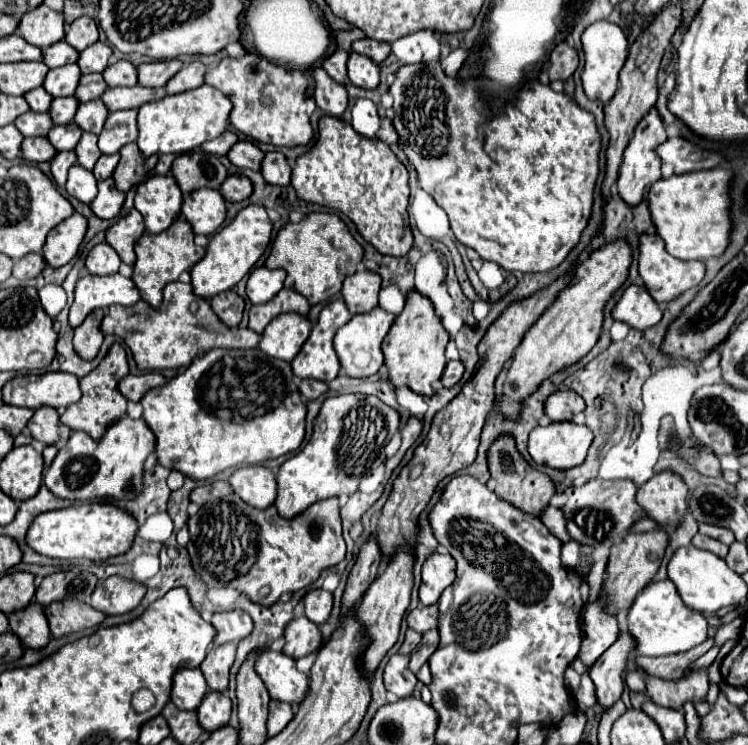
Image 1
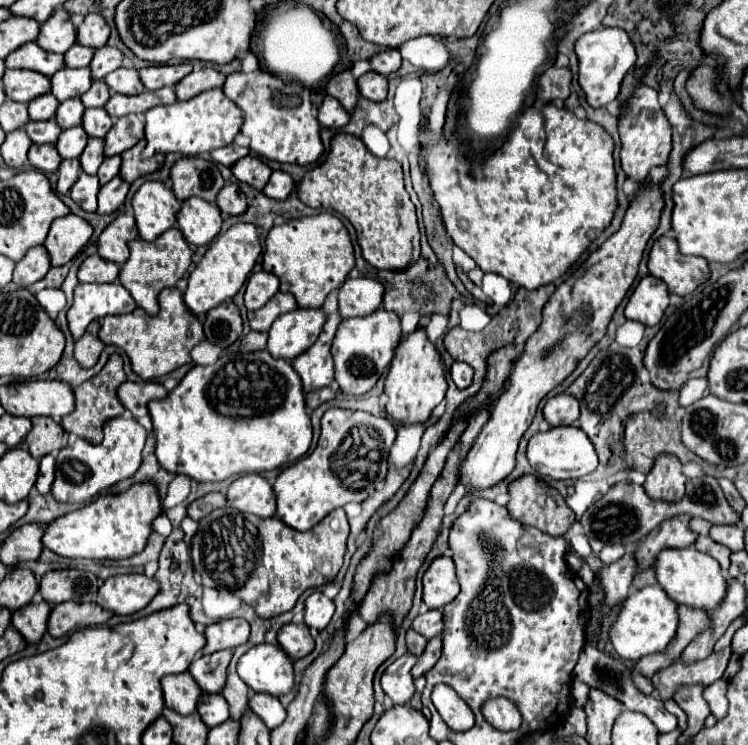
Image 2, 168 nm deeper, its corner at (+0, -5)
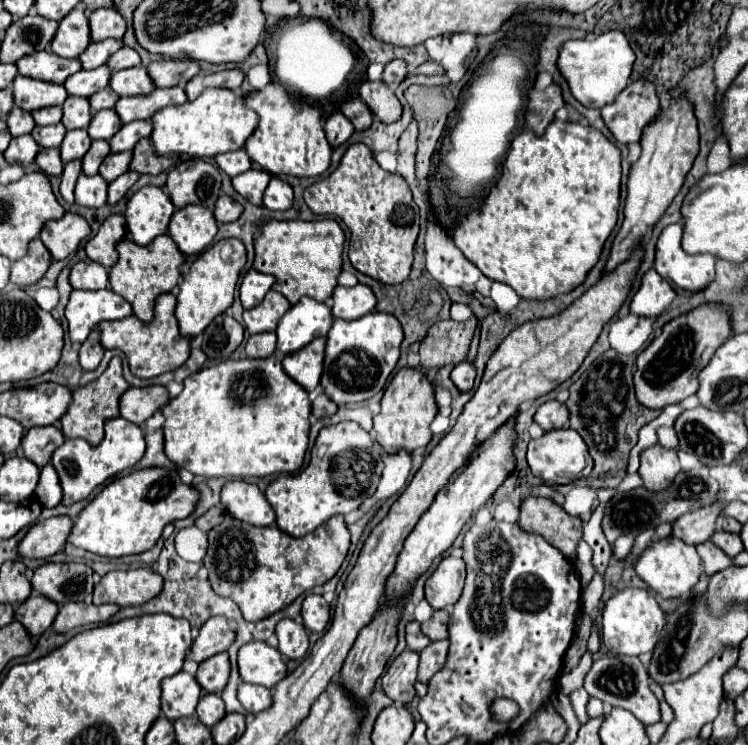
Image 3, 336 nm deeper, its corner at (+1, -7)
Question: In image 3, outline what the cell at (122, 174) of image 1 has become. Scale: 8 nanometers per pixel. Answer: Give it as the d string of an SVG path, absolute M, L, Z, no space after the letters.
M140 139L132 153L134 157L130 163L130 171L136 171L140 175L158 175L160 171L170 169L170 165L162 165L162 157L152 151L150 139Z

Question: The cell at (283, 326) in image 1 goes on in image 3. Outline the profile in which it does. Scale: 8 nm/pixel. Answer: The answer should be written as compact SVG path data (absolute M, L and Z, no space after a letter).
M302 297L294 307L290 307L278 323L278 351L290 355L306 347L312 339L324 337L334 323L330 309L324 303Z

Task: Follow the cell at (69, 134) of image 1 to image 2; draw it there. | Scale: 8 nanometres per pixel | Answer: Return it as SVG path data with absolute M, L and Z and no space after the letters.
M81 125L61 131L59 141L55 143L61 159L77 159L83 153L85 145L87 145L87 135Z

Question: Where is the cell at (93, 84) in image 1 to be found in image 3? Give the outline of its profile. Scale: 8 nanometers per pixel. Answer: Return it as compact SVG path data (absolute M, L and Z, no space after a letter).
M106 87L106 89L98 91L98 93L94 93L92 97L88 97L90 107L92 107L92 113L96 113L96 111L100 111L100 109L112 109L118 99L120 99L120 97L118 97L110 87Z

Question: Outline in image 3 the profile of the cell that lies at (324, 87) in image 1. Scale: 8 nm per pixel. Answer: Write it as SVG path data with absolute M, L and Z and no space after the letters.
M334 111L326 117L324 123L324 131L326 131L326 139L332 147L342 145L352 133L354 133L354 125L348 121L348 117L344 117L340 111Z

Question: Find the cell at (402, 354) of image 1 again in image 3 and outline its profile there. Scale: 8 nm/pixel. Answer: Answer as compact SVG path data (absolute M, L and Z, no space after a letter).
M402 367L386 387L382 395L382 411L374 417L376 441L384 447L386 453L396 453L398 449L414 451L418 447L426 447L432 439L430 423L438 413L436 405L436 389L434 383L426 377L426 373L418 367Z

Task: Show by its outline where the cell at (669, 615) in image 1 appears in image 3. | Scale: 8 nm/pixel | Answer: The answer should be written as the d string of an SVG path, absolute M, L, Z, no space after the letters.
M624 589L606 601L602 611L602 641L614 655L650 653L666 625L664 611L646 589Z

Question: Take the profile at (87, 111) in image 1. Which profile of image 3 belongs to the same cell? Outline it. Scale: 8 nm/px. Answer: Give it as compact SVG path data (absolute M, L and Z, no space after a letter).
M104 109L92 117L92 121L88 125L88 135L90 135L90 139L106 139L108 141L120 127L122 127L122 123L116 117L116 111Z

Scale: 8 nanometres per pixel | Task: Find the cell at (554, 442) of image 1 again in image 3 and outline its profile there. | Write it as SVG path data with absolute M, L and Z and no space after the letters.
M560 429L560 431L548 431L538 439L532 439L528 445L528 465L530 471L540 477L542 481L554 481L554 483L572 483L580 477L588 477L594 469L594 461L588 453L588 447L584 439L574 429Z

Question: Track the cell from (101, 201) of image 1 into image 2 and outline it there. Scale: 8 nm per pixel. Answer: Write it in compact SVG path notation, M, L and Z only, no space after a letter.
M119 175L115 179L111 179L99 191L99 209L97 209L97 213L109 215L109 213L117 211L123 205L123 201L127 197L127 191L129 191L129 183L125 183Z

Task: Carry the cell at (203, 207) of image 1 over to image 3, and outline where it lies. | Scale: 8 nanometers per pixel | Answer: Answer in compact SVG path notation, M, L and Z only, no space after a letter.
M186 205L174 211L168 233L184 255L202 253L216 237L216 219L204 205Z

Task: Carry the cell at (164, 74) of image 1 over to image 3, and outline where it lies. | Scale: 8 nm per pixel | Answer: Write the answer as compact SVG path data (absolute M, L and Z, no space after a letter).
M154 61L148 65L148 75L156 87L184 87L194 75L198 75L200 67L196 61Z

